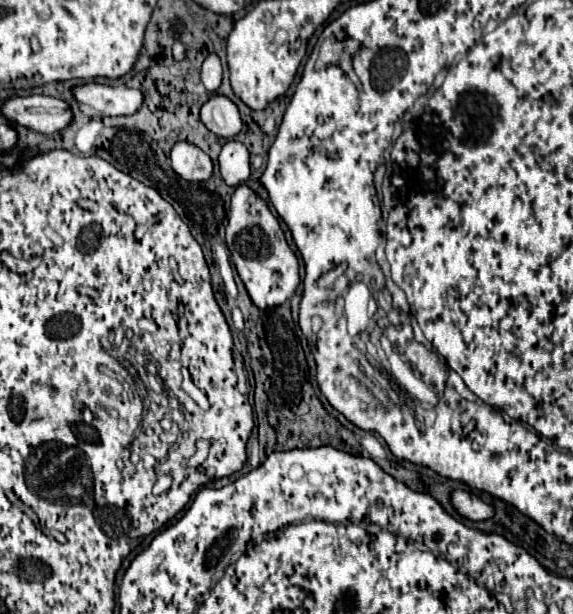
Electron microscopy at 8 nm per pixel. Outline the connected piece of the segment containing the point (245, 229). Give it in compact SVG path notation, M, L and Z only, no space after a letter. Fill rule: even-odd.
M245 184L237 186L231 208L229 208L229 224L227 224L227 248L231 254L231 262L239 272L253 304L261 310L275 308L287 302L297 286L299 286L299 262L295 252L287 246L285 234L279 226L279 220L271 214L269 206Z

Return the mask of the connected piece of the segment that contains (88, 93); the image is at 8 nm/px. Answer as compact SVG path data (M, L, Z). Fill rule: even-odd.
M85 84L73 88L77 102L95 108L105 116L131 116L143 106L143 92L127 86Z

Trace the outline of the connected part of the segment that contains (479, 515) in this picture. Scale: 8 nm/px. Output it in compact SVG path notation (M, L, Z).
M455 490L451 494L451 502L463 518L469 518L475 522L477 520L489 520L495 514L491 504L487 504L481 496L475 496L475 494L465 492L465 490Z

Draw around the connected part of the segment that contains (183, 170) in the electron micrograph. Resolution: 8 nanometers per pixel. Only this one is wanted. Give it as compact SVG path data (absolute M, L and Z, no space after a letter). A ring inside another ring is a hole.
M177 142L171 150L173 170L187 182L205 182L213 174L211 158L193 144Z

